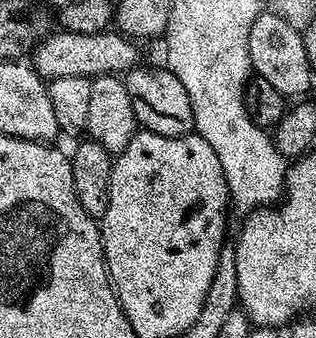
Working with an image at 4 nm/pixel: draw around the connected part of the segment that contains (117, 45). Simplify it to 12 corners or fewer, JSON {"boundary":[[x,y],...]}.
{"boundary":[[116,30],[53,31],[30,63],[49,81],[137,67],[137,45]]}

